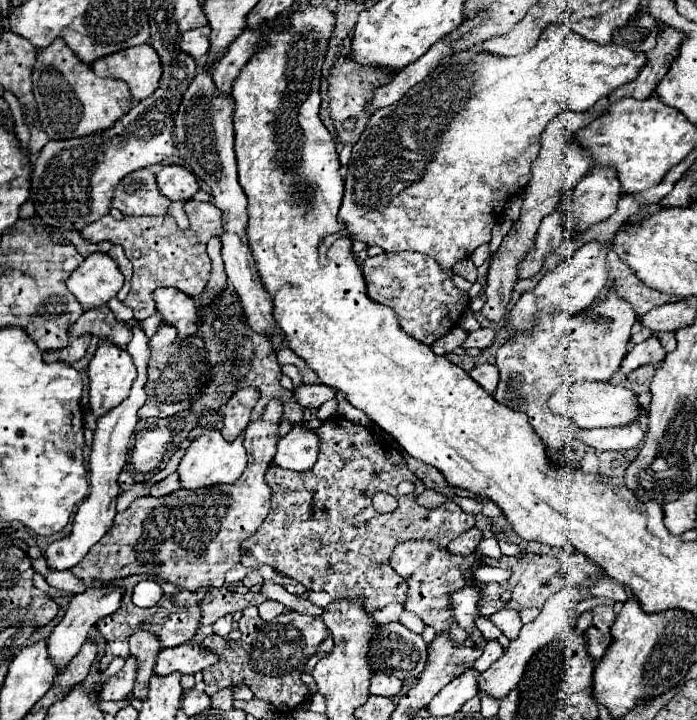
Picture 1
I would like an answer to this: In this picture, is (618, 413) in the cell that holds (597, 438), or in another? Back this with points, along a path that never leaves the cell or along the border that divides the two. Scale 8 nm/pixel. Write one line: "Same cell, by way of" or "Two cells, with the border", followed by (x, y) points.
Two cells, with the border (589, 429), (609, 427), (619, 428), (622, 426), (630, 426), (630, 424), (636, 422), (636, 418), (640, 415), (641, 409), (644, 407)

